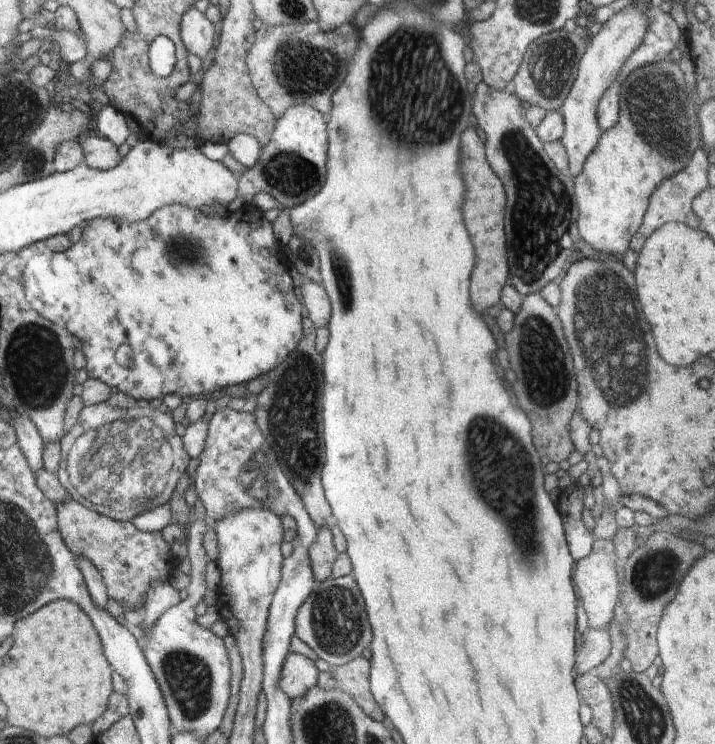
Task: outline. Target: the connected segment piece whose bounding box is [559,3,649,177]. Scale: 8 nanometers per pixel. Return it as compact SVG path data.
M633 3L626 6L622 12L618 11L607 20L598 34L592 36L587 43L578 65L576 80L559 110L564 120L564 134L560 141L566 150L569 174L572 177L577 177L582 172L586 159L598 144L601 132L596 122L596 114L600 98L606 94L606 90L620 74L626 60L632 56L632 52L638 50L648 32L648 18L646 18L648 5L648 3L638 5Z

